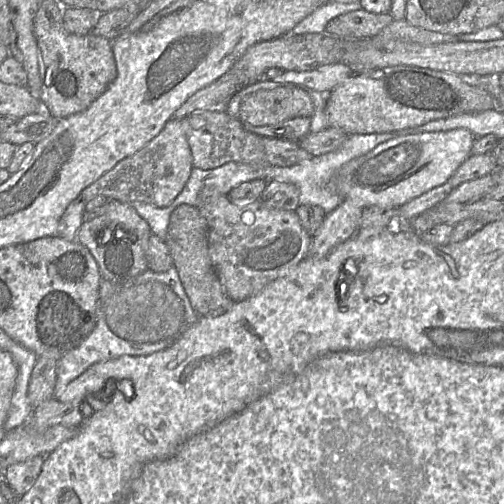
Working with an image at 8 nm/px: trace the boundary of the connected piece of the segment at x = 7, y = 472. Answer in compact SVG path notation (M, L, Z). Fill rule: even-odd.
M36 456L17 462L3 470L5 483L14 493L24 495L36 482L46 456Z

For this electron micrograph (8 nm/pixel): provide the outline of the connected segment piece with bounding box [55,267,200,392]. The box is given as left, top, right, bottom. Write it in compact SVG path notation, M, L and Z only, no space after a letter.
M175 267L164 272L148 269L122 281L102 278L95 328L77 347L57 360L56 392L98 362L124 355L147 356L171 347L199 318Z

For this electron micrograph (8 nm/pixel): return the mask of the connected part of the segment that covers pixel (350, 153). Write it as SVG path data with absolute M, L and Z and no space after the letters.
M348 134L344 143L335 151L323 155L311 155L290 167L271 166L264 170L263 177L291 183L299 190L299 205L319 206L325 214L332 212L341 202L338 193L337 176L340 168L347 162L372 151L380 143L389 140L394 134Z

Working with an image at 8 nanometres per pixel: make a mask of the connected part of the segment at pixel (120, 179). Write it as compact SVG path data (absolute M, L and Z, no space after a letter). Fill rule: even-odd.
M171 119L143 148L118 162L114 168L83 190L64 212L59 235L65 240L75 240L84 221L87 203L98 196L124 203L145 202L157 207L173 203L186 185L193 169L193 158L187 137L187 119Z

